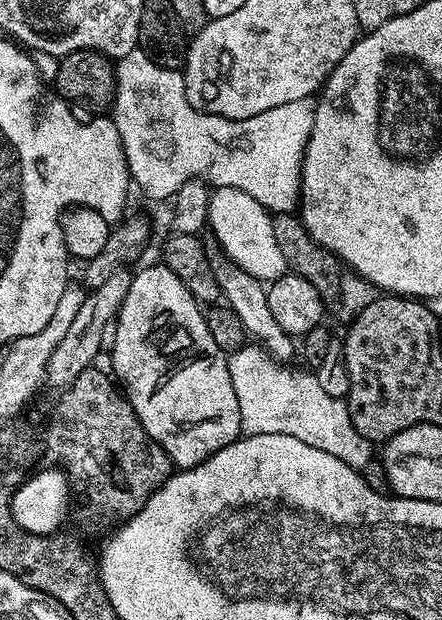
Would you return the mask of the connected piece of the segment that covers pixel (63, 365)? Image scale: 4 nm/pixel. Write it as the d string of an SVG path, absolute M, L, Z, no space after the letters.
M127 269L112 271L110 277L106 277L106 281L102 281L102 285L91 288L83 296L81 308L74 316L74 321L66 331L66 337L58 342L57 348L50 354L47 367L47 382L52 382L56 389L63 389L69 383L74 381L74 377L78 377L78 373L82 373L88 367L92 366L94 357L98 355L104 347L103 333L109 330L110 324L120 313L120 306L126 297L126 293L130 293L130 281L133 272Z

